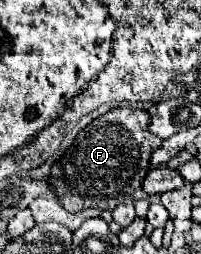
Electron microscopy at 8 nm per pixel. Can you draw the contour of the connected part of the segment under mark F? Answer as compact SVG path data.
M116 107L88 123L50 169L48 185L58 201L70 213L88 207L112 211L116 205L132 201L132 193L142 187L150 171L150 153L162 145L162 139L148 131L148 123L150 115L146 111L130 107Z

